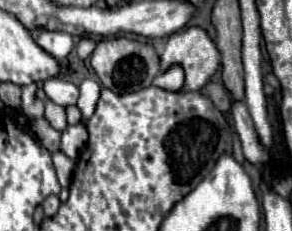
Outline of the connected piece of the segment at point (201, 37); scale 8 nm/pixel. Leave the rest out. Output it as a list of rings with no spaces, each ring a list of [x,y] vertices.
[[[186,28],[168,38],[166,50],[160,56],[160,70],[168,72],[172,66],[182,66],[184,84],[180,92],[200,90],[216,72],[220,54],[214,42],[200,28]]]

